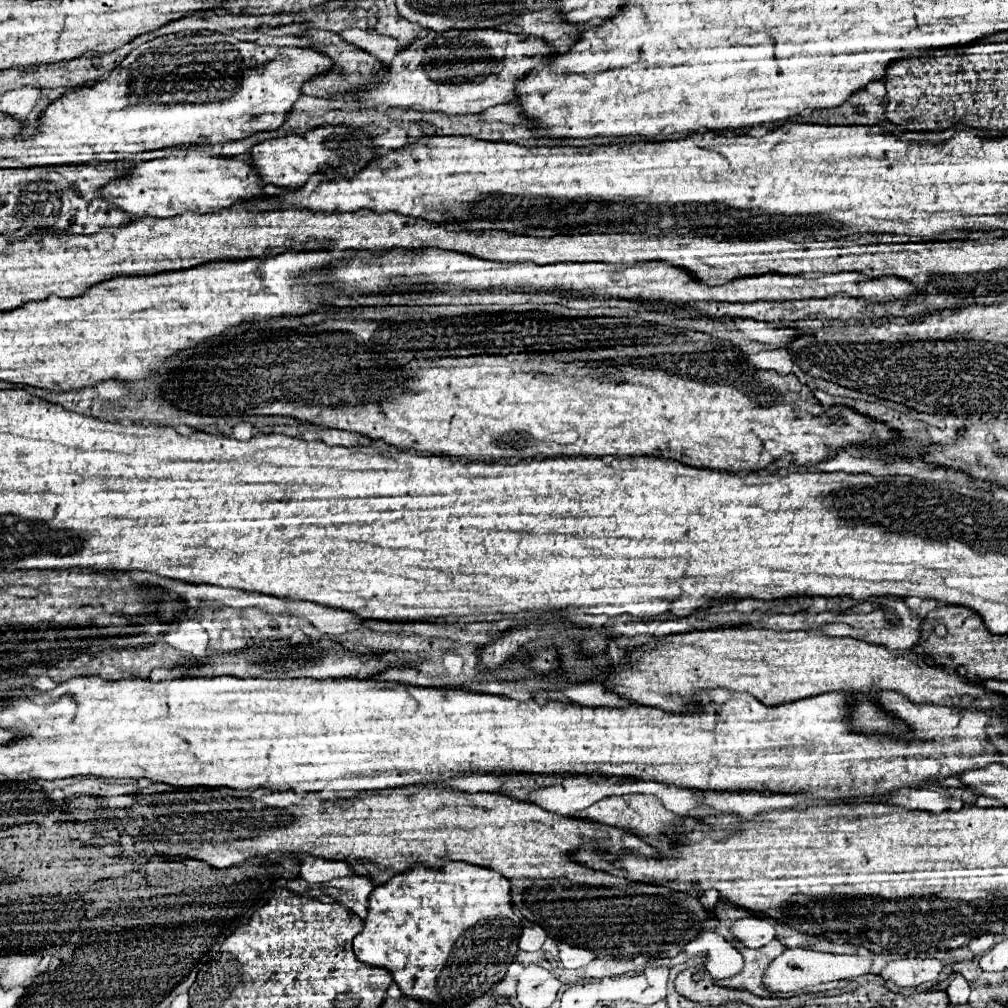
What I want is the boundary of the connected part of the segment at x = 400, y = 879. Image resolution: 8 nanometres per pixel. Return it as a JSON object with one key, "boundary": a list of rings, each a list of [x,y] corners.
{"boundary":[[[447,862],[439,870],[415,864],[409,870],[413,872],[397,874],[371,892],[365,928],[353,940],[355,956],[369,966],[389,970],[401,992],[409,998],[427,1000],[435,1006],[469,1004],[503,980],[507,966],[517,954],[521,920],[511,908],[509,880],[499,876],[499,872],[467,862]]]}

